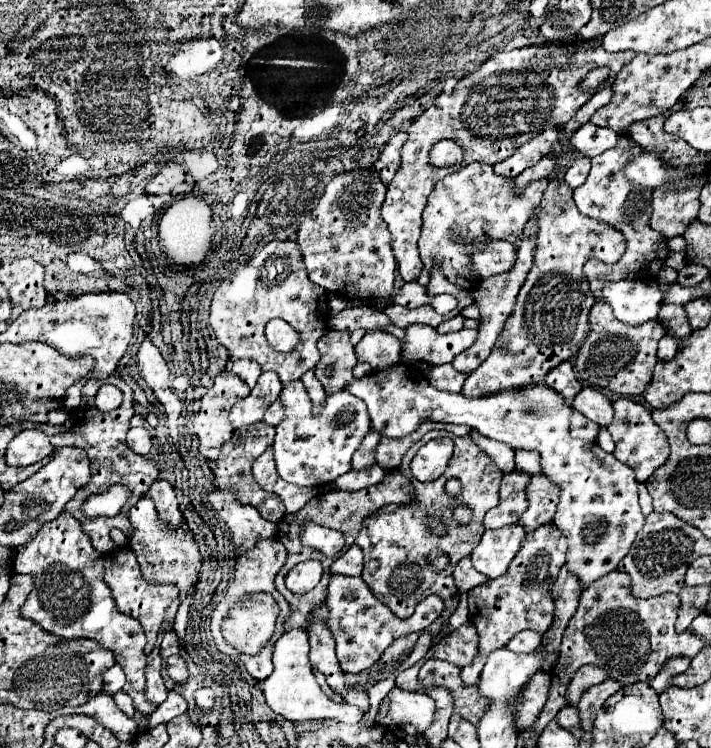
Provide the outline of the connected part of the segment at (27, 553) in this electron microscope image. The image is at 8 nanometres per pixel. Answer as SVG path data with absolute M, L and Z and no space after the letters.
M64 511L56 521L44 525L28 545L18 547L14 569L16 573L26 573L34 577L34 589L30 591L28 599L20 609L24 619L36 621L44 631L52 635L58 635L64 639L92 639L104 645L106 649L112 649L116 663L121 665L126 673L124 693L128 693L134 699L134 709L146 715L138 723L140 731L146 731L148 717L150 713L156 711L152 703L144 701L144 685L146 685L144 667L146 667L147 656L143 649L146 645L146 637L136 619L116 609L110 589L102 581L104 555L92 547L90 537L82 531L80 521Z

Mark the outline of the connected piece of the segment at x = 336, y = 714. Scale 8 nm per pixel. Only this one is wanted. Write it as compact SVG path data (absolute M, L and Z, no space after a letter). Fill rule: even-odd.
M304 627L286 631L274 645L274 673L262 683L262 691L266 695L268 707L282 715L288 721L322 721L322 719L336 719L346 724L357 724L364 715L358 707L344 703L338 705L332 699L324 695L324 691L318 687L316 677L312 672L312 665L308 659L310 645L308 645L308 633Z

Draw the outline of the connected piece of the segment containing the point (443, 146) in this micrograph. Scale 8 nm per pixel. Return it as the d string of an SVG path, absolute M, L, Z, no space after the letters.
M438 141L430 153L430 161L436 167L456 167L462 163L462 149L454 141Z

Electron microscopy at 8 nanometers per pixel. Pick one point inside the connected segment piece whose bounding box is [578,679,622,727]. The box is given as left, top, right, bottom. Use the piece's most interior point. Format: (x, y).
(593, 699)

